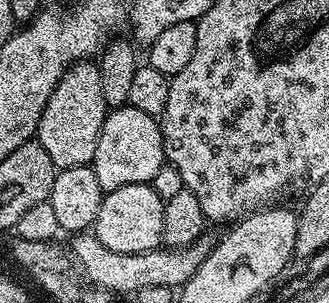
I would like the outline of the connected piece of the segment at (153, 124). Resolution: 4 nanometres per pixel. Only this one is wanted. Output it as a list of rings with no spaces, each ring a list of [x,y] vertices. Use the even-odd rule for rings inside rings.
[[[127,105],[109,110],[104,116],[104,124],[98,133],[98,149],[94,149],[94,157],[90,164],[94,177],[98,177],[98,185],[104,192],[122,189],[122,185],[151,184],[154,173],[158,173],[158,169],[165,162],[164,142],[157,116],[147,115],[142,113],[142,109],[134,109]]]

